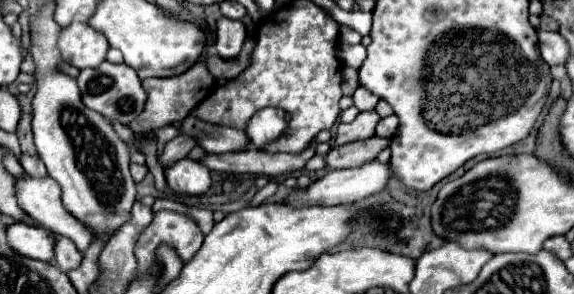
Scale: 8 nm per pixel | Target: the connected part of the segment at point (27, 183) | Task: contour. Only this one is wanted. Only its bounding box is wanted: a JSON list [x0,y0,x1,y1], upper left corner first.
[16,176,94,254]

